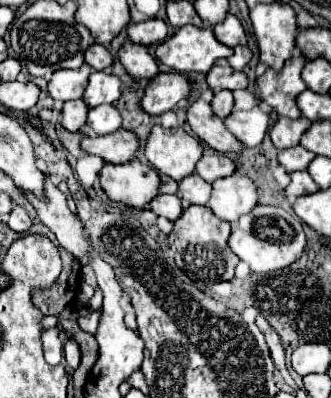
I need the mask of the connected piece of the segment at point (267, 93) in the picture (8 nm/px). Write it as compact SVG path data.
M303 55L291 57L281 71L267 69L259 79L257 87L261 91L261 101L265 101L269 107L273 107L279 115L299 119L301 111L295 103L297 95L307 89L305 81L301 79L301 71L305 67L307 59Z

